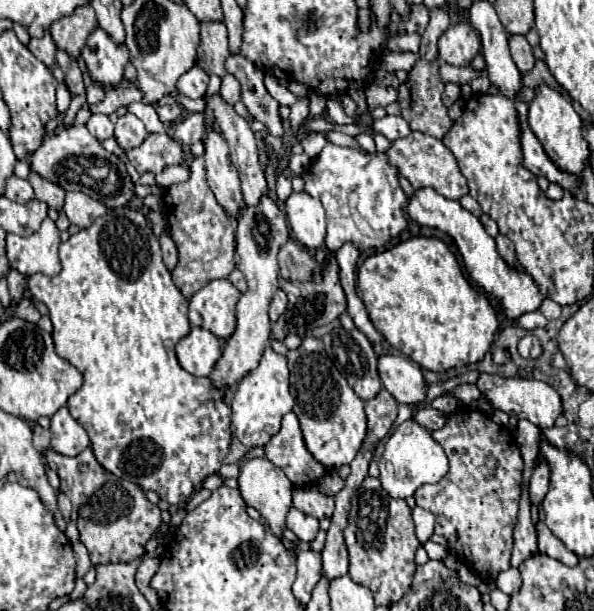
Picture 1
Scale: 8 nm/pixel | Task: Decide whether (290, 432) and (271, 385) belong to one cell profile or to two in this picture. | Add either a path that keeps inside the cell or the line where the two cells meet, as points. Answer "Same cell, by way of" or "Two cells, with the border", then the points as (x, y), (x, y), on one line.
Two cells, with the border (264, 447), (266, 446), (266, 444), (268, 444), (270, 438), (272, 438), (272, 436), (275, 436), (280, 431), (282, 418), (288, 412), (293, 411)

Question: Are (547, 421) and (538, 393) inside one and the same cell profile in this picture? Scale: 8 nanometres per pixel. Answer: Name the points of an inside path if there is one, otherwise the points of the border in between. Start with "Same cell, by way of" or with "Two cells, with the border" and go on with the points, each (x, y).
Same cell, by way of (545, 411)

